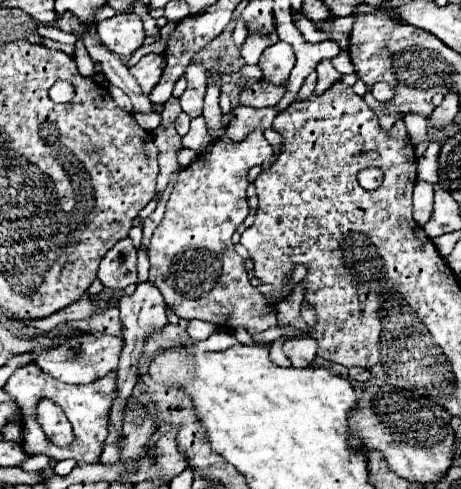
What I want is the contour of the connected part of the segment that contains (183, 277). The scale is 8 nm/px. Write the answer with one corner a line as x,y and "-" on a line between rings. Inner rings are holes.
253,129
243,141
231,141
227,133
209,143
199,155
197,161
185,167
179,173
177,185
167,201
165,217
159,227
151,235
151,243
147,247
147,257
151,263
149,279
159,287
165,303
183,319
203,319
223,329
245,327
251,335
263,333
271,327
277,327
277,311
273,303
265,299
265,295
249,283
245,260
235,253
231,235
237,225
241,225
249,215
247,205
247,173
253,165
263,165
271,161
273,147
263,137
263,129

